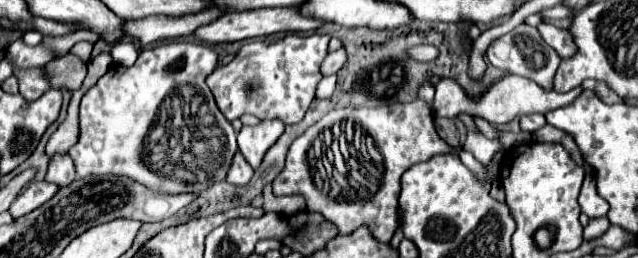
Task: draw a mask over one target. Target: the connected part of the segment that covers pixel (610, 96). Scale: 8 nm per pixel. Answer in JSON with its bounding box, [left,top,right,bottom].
[582,79,622,103]

